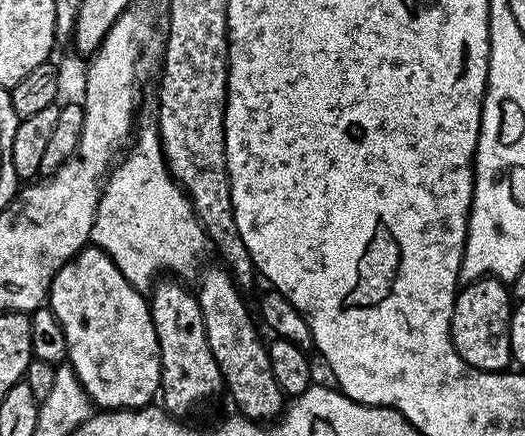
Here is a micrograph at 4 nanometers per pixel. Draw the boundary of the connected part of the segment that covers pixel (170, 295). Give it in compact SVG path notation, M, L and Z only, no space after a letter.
M161 279L151 289L150 307L160 347L162 400L164 396L162 407L169 416L188 418L184 416L190 415L199 404L204 404L207 400L214 399L219 392L225 391L224 376L220 373L218 362L214 362L214 354L206 338L199 299L193 293L191 296L182 285L175 284L172 280L175 279Z

